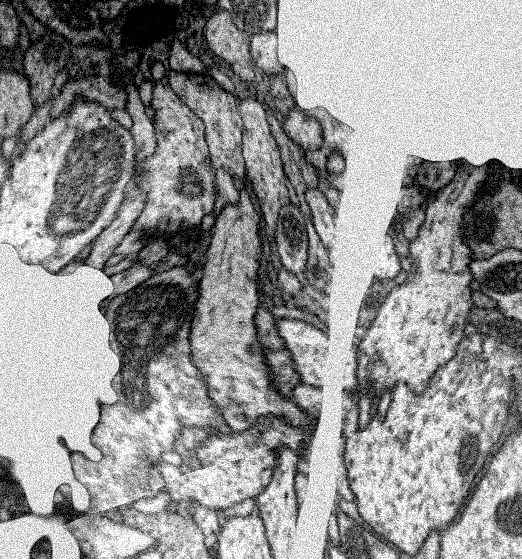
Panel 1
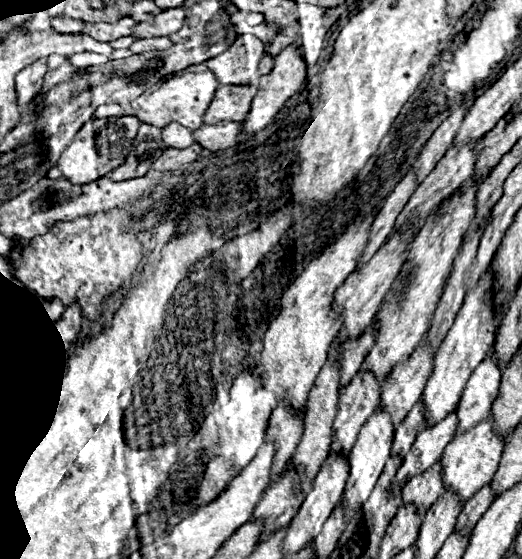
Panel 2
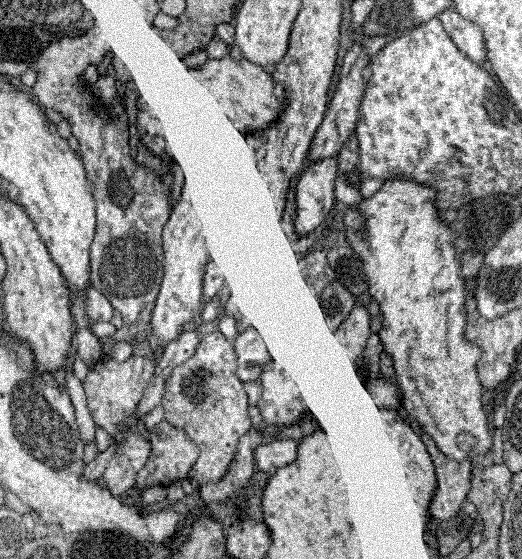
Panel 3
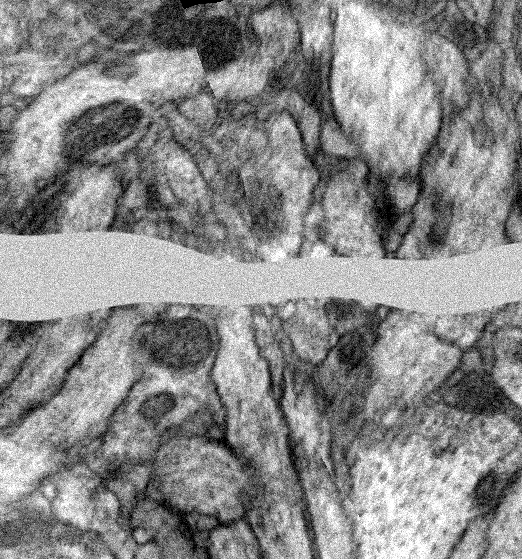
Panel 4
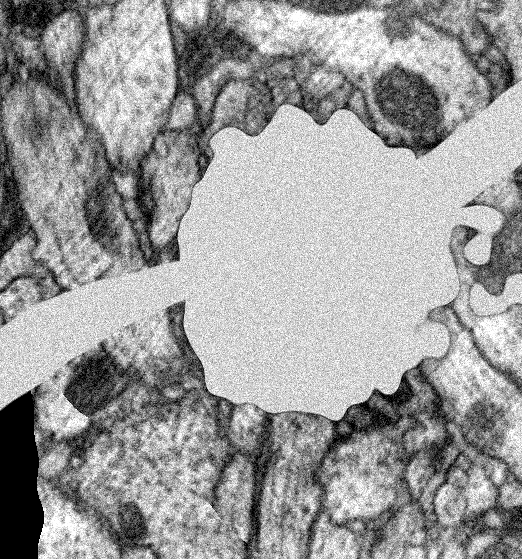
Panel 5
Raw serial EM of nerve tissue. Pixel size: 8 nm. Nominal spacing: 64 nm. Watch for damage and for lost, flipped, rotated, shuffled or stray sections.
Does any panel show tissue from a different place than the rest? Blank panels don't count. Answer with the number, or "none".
2

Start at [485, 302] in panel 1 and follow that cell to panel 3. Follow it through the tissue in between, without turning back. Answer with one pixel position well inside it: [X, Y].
[470, 262]

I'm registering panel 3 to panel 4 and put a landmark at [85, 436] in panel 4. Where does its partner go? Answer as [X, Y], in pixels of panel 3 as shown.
[63, 149]

